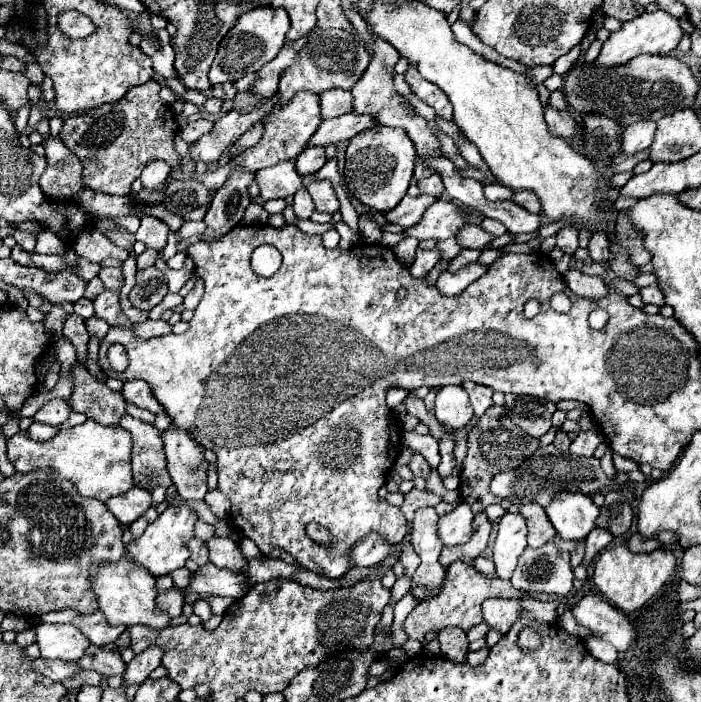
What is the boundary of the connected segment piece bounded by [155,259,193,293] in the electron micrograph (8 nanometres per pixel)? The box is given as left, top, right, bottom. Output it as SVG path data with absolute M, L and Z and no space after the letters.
M163 259L155 262L155 267L161 270L168 283L168 289L172 293L178 293L182 285L193 276L193 272L183 267L179 270L170 269Z

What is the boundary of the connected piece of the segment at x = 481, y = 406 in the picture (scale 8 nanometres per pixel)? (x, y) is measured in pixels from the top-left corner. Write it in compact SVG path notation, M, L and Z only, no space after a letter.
M466 381L464 383L464 389L468 391L468 395L470 395L470 401L472 401L472 405L474 405L474 417L476 417L476 421L486 413L486 409L488 407L492 407L494 405L494 401L492 401L492 389L488 389L488 387L484 387L484 385L478 385L478 383L472 383L472 381Z

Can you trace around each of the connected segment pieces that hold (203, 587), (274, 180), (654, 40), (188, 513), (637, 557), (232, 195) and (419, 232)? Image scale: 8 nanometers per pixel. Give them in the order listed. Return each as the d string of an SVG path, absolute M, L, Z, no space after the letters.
M206 563L200 567L196 573L192 573L188 589L182 589L182 595L188 597L196 593L198 597L210 597L210 595L220 595L220 597L232 597L240 599L244 593L250 589L250 583L246 577L232 575L232 571L224 571L216 567L214 563Z
M282 161L280 165L256 171L256 183L260 187L260 195L266 201L286 199L302 187L302 175L298 175L294 161Z
M662 9L654 13L642 13L640 17L624 23L618 31L610 33L610 37L604 41L604 47L596 59L600 65L614 65L614 63L626 63L628 59L640 55L640 53L650 53L650 55L668 55L674 51L682 39L682 27L678 19Z
M182 503L182 505L170 505L166 511L162 511L158 515L158 519L154 523L150 523L150 527L144 531L142 537L134 539L126 547L126 551L128 551L128 555L136 563L144 565L154 577L166 575L166 573L170 573L174 569L184 567L186 559L190 557L186 541L194 537L194 525L196 525L196 521L198 521L198 513L190 505L186 505L186 503Z
M626 541L604 549L594 567L594 585L596 589L620 611L638 611L676 571L676 555L670 549L656 549L652 553L632 553L626 547Z
M236 169L230 175L228 183L216 191L212 205L204 217L204 223L206 223L204 237L218 239L228 231L232 231L242 221L242 215L250 205L248 185L252 181L254 181L252 173Z
M440 199L424 213L422 221L416 227L410 227L406 237L416 237L418 241L424 239L448 239L454 237L466 223L470 221L470 213L458 207L454 201Z

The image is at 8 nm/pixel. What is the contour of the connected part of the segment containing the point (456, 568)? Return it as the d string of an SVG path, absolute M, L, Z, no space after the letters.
M456 561L448 567L448 577L446 583L440 591L438 597L434 597L432 601L422 601L414 607L414 611L410 613L410 617L404 621L404 631L409 638L423 641L423 637L427 633L436 633L442 627L460 627L462 631L470 631L474 625L483 622L482 603L488 598L526 598L528 595L522 591L514 589L510 585L510 581L502 581L498 577L486 577L482 573L478 573L474 567Z

